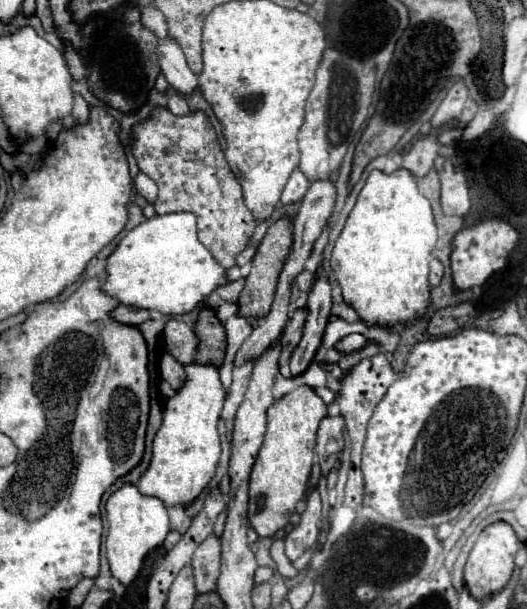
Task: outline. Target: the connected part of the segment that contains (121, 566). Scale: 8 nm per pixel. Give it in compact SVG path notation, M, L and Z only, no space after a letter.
M124 484L106 500L106 520L110 524L106 534L110 570L124 586L128 586L140 572L144 556L156 546L160 546L170 532L168 508L160 498L142 494L136 484Z

